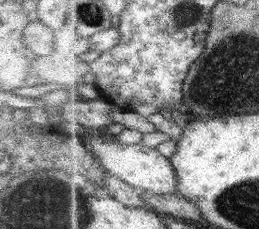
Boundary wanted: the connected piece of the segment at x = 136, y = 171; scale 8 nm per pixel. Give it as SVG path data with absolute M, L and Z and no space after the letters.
M94 133L92 153L100 157L102 165L112 175L116 175L119 180L140 192L148 192L152 195L178 193L178 173L174 170L171 159L162 155L157 148L148 147L142 142L139 144L125 144L115 138L110 139L108 134Z

